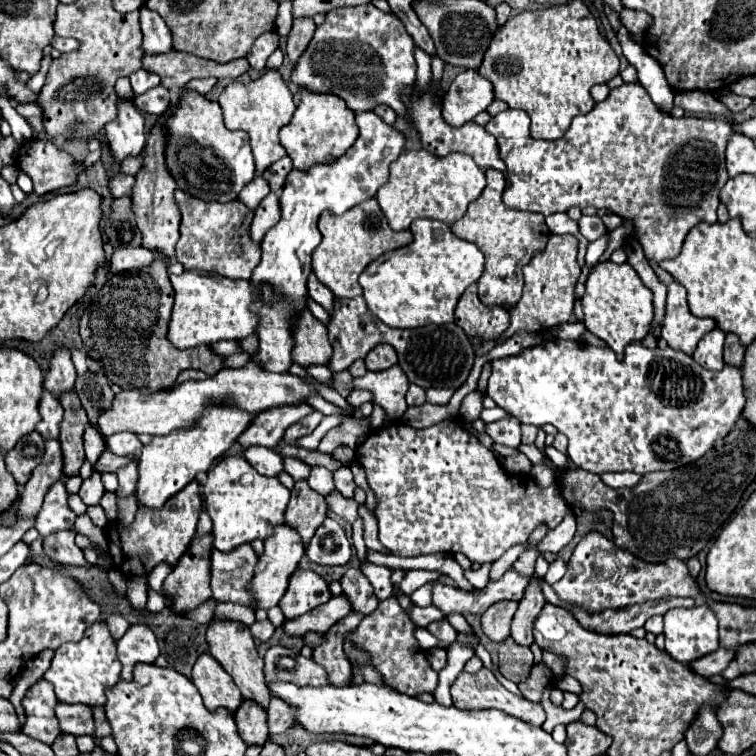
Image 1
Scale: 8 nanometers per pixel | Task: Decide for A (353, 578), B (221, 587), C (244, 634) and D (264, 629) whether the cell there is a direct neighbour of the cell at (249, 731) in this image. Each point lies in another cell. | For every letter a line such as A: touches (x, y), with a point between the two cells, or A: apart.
A: apart
B: apart
C: touches (255, 704)
D: apart

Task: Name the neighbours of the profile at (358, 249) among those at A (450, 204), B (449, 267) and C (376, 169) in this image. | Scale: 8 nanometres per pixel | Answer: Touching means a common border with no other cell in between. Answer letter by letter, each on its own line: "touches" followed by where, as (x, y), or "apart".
A: touches (386, 218)
B: touches (380, 257)
C: touches (321, 232)

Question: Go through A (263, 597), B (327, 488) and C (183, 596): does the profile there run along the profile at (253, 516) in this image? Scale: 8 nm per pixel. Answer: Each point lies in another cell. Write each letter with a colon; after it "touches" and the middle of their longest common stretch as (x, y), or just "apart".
A: touches (273, 532)
B: apart
C: touches (212, 539)

